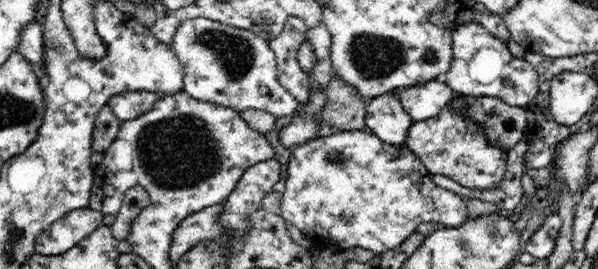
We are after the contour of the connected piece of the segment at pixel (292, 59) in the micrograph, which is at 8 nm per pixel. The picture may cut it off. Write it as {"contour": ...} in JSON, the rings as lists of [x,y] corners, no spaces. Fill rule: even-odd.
{"contour":[[[293,16],[284,23],[281,35],[269,44],[276,56],[279,84],[301,104],[307,103],[311,96],[309,75],[301,70],[297,62],[301,43],[307,40],[305,22]]]}

